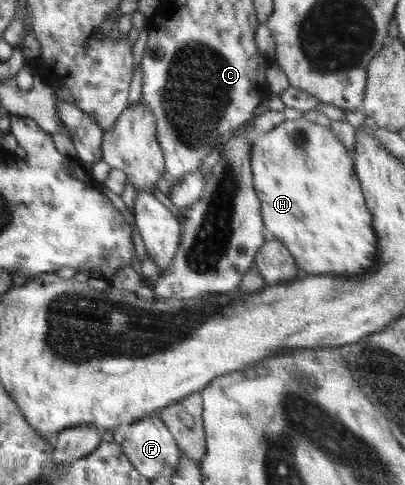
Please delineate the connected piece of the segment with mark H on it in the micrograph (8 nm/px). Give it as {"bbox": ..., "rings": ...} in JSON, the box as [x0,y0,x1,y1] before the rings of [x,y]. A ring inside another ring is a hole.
{"bbox":[251,118,378,276],"rings":[[[305,118],[282,121],[272,131],[255,139],[251,151],[251,172],[264,225],[294,256],[302,274],[360,276],[374,266],[378,239],[356,177],[353,156],[348,155],[346,147],[329,127]]]}

